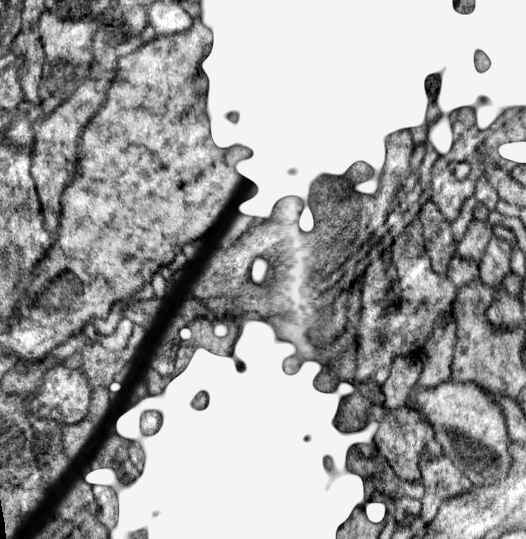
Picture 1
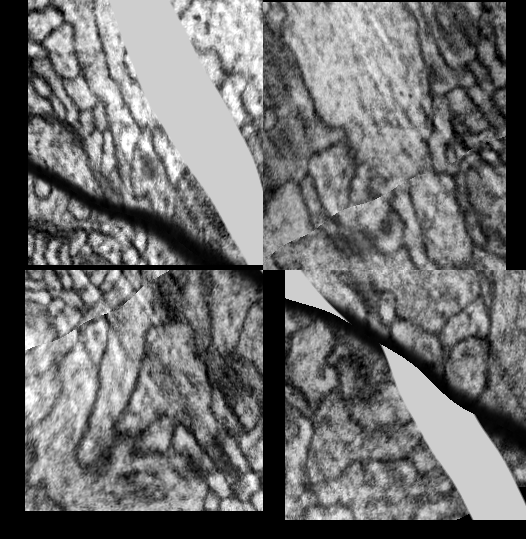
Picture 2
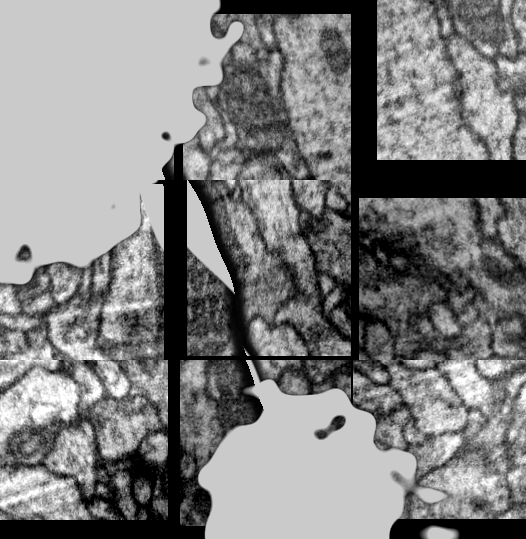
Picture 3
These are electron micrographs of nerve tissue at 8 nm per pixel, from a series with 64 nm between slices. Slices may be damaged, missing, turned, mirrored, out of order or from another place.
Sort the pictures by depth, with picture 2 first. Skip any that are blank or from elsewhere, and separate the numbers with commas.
2, 3, 1

